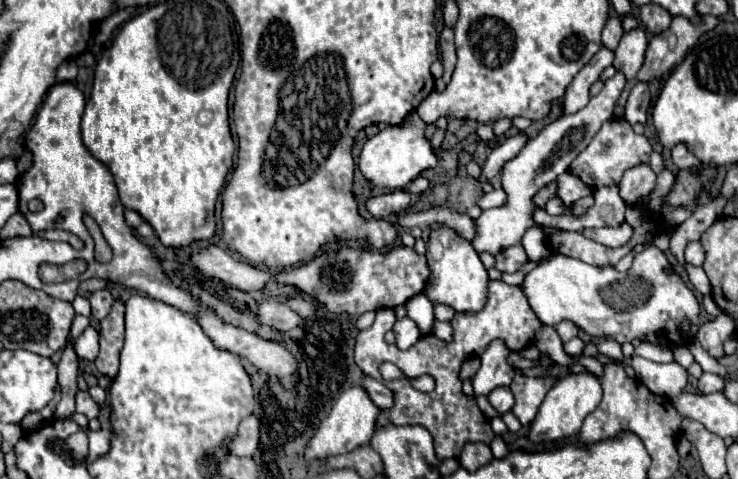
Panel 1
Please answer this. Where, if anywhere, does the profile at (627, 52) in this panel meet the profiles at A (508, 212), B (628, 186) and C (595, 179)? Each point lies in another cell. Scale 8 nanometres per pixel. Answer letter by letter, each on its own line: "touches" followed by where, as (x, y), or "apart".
A: touches (623, 74)
B: apart
C: apart

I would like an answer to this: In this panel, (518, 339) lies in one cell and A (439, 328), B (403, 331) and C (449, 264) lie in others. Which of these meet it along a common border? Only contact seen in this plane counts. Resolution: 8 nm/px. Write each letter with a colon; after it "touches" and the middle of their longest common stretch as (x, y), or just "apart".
A: touches (445, 339)
B: touches (409, 347)
C: touches (482, 306)

